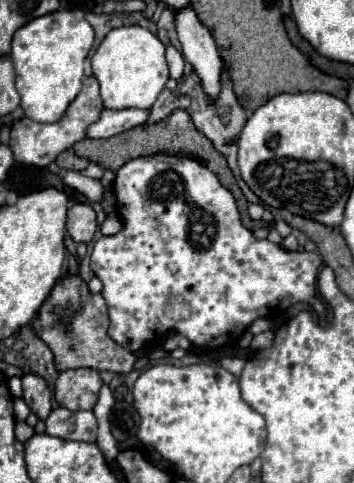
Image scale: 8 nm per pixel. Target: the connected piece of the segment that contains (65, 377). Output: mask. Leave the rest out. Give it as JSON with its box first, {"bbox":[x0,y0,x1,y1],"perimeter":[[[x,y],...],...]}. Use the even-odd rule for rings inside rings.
{"bbox":[54,368,102,410],"perimeter":[[[94,368],[66,370],[58,376],[54,396],[56,402],[68,410],[92,410],[102,388],[100,372]]]}

